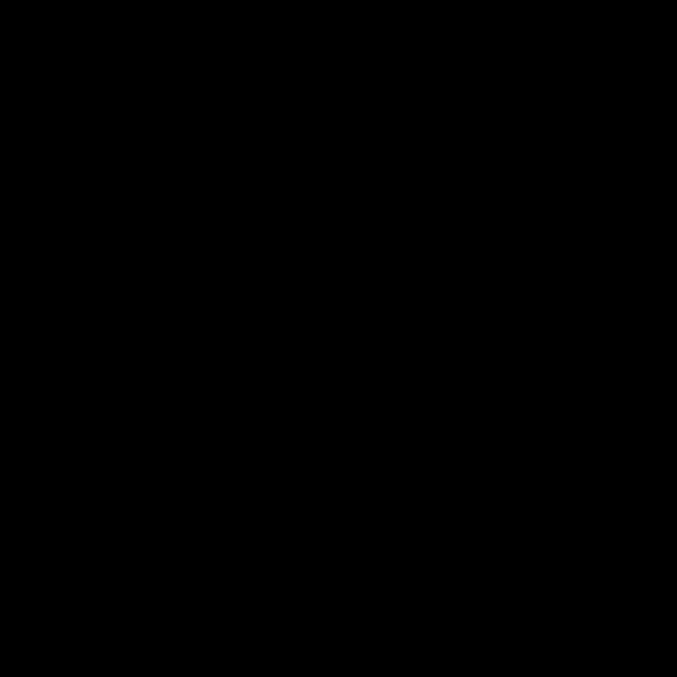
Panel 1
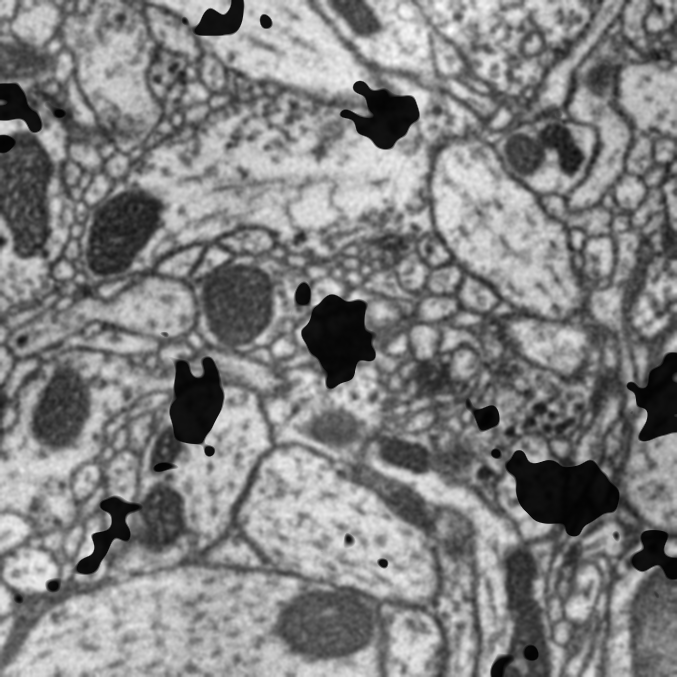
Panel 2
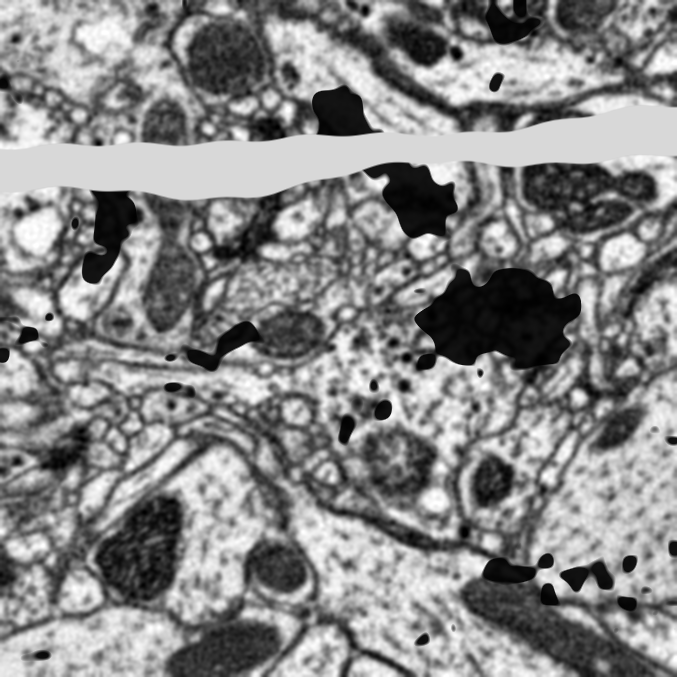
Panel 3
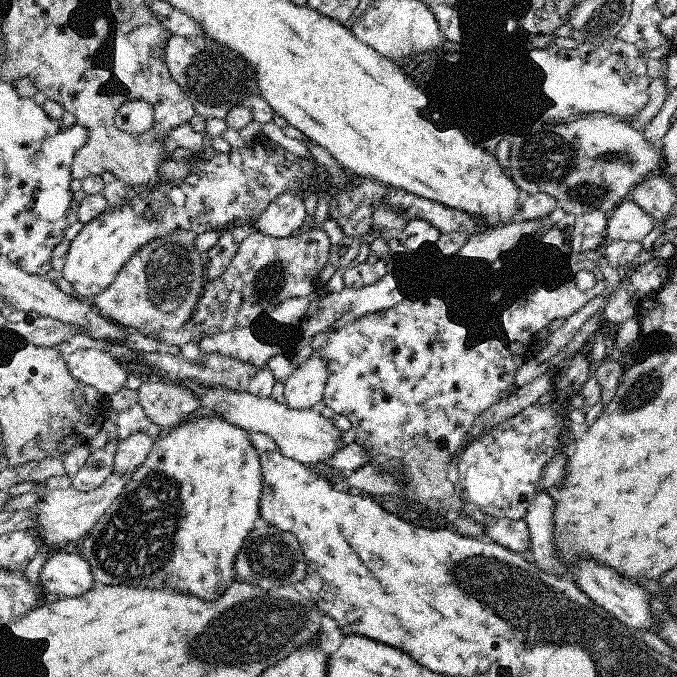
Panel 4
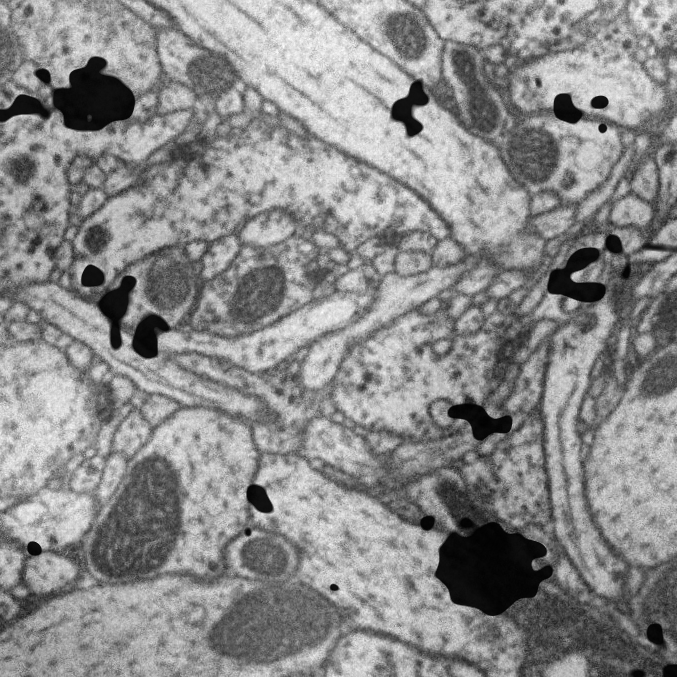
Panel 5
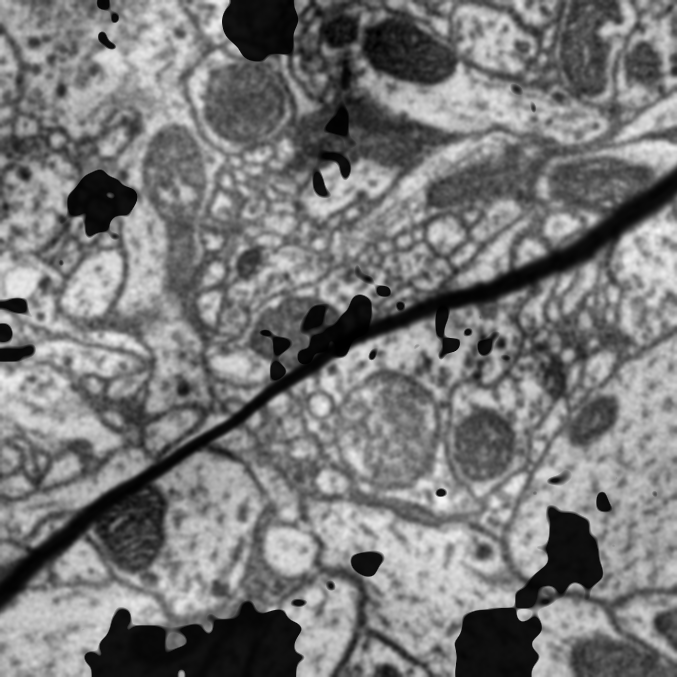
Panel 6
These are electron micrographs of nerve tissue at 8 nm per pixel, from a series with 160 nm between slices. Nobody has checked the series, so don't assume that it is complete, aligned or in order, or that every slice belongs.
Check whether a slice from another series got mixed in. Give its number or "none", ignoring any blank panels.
none

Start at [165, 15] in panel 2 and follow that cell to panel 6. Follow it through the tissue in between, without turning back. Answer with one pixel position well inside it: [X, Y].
[239, 104]

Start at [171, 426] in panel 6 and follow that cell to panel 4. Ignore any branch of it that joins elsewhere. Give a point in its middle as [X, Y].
[131, 455]

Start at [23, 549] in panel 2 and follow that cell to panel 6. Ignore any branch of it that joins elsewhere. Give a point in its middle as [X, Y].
[83, 564]

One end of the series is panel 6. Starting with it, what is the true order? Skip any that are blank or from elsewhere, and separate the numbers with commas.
6, 3, 4, 5, 2

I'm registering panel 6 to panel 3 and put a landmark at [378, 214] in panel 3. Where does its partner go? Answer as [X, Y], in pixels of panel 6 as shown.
[385, 208]

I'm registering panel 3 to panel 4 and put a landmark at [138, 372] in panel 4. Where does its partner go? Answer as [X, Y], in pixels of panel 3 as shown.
[138, 390]

